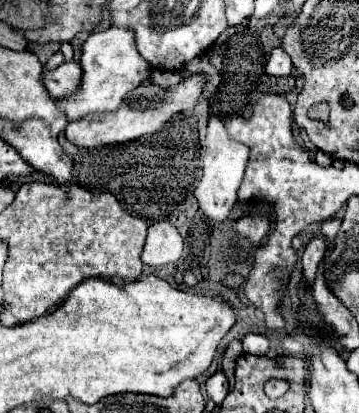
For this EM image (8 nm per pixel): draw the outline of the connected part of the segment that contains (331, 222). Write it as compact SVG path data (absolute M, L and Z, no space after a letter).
M333 217L333 219L327 219L327 221L321 225L321 233L327 237L327 241L329 241L329 243L333 243L333 241L335 241L335 237L337 237L339 227L341 227L341 219Z

